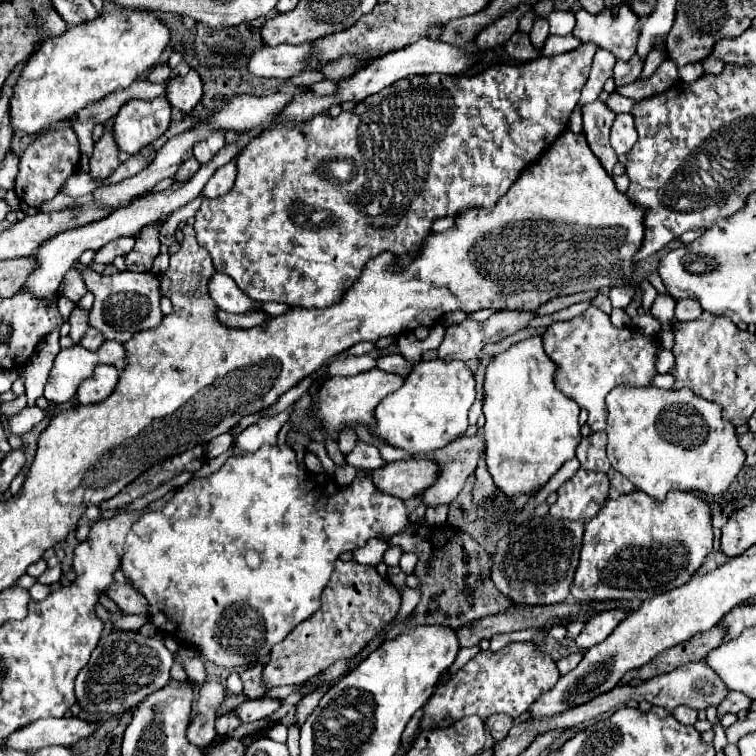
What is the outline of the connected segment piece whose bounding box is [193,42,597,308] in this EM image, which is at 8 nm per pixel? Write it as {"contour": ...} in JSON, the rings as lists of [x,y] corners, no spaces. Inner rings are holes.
{"contour":[[[587,42],[581,44],[579,50],[571,50],[571,54],[559,54],[559,58],[539,58],[535,62],[525,62],[523,66],[513,64],[495,64],[487,70],[473,74],[473,76],[451,76],[451,74],[417,74],[409,78],[401,78],[399,82],[383,88],[379,94],[371,94],[363,102],[359,102],[351,112],[341,112],[337,118],[331,118],[327,112],[309,118],[307,122],[287,122],[287,124],[275,124],[267,130],[263,130],[259,136],[255,136],[239,154],[237,162],[237,180],[235,186],[219,198],[203,198],[203,204],[195,218],[195,232],[197,242],[207,248],[211,254],[213,266],[217,272],[223,272],[231,276],[237,286],[253,300],[259,302],[283,302],[287,306],[301,306],[301,308],[327,308],[343,298],[351,284],[359,280],[365,264],[373,260],[375,256],[383,252],[391,252],[397,260],[397,264],[403,268],[413,262],[415,256],[419,256],[419,250],[427,236],[431,234],[431,226],[435,220],[445,216],[457,216],[463,210],[469,208],[483,208],[493,210],[501,196],[507,194],[511,184],[519,178],[519,174],[539,162],[539,158],[551,148],[551,144],[567,130],[569,116],[575,110],[579,102],[581,88],[587,82],[593,56],[597,52],[597,46]],[[331,160],[351,160],[355,164],[355,176],[347,182],[331,182],[325,176],[325,168]]]}

